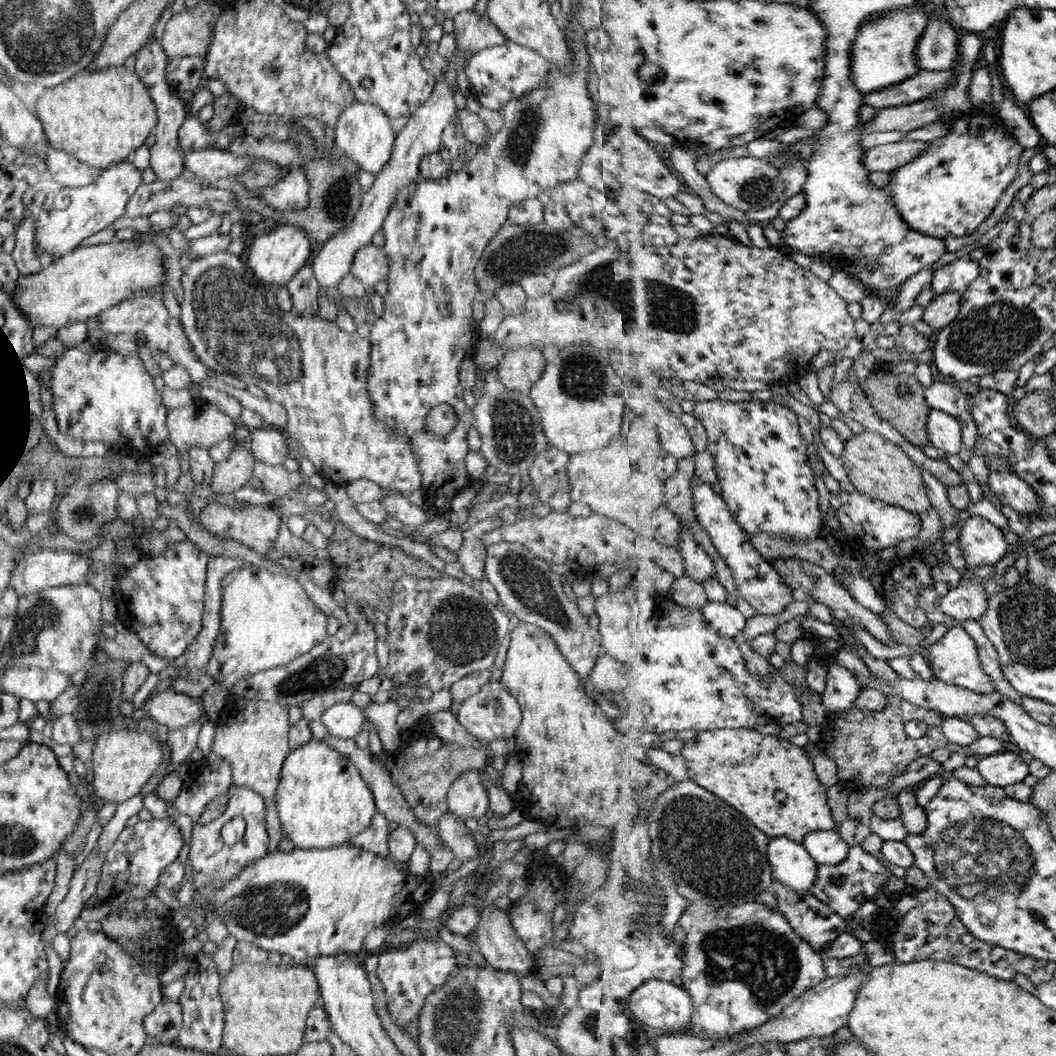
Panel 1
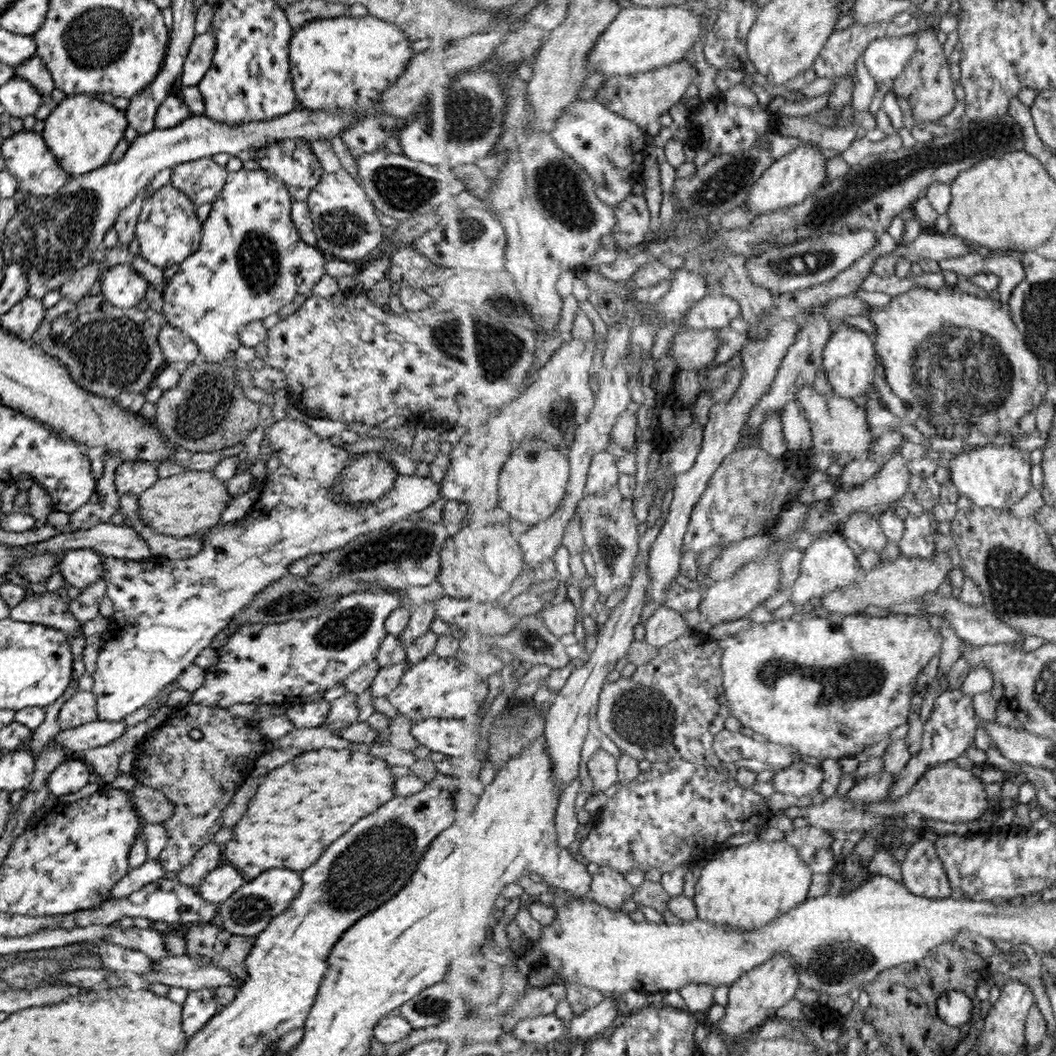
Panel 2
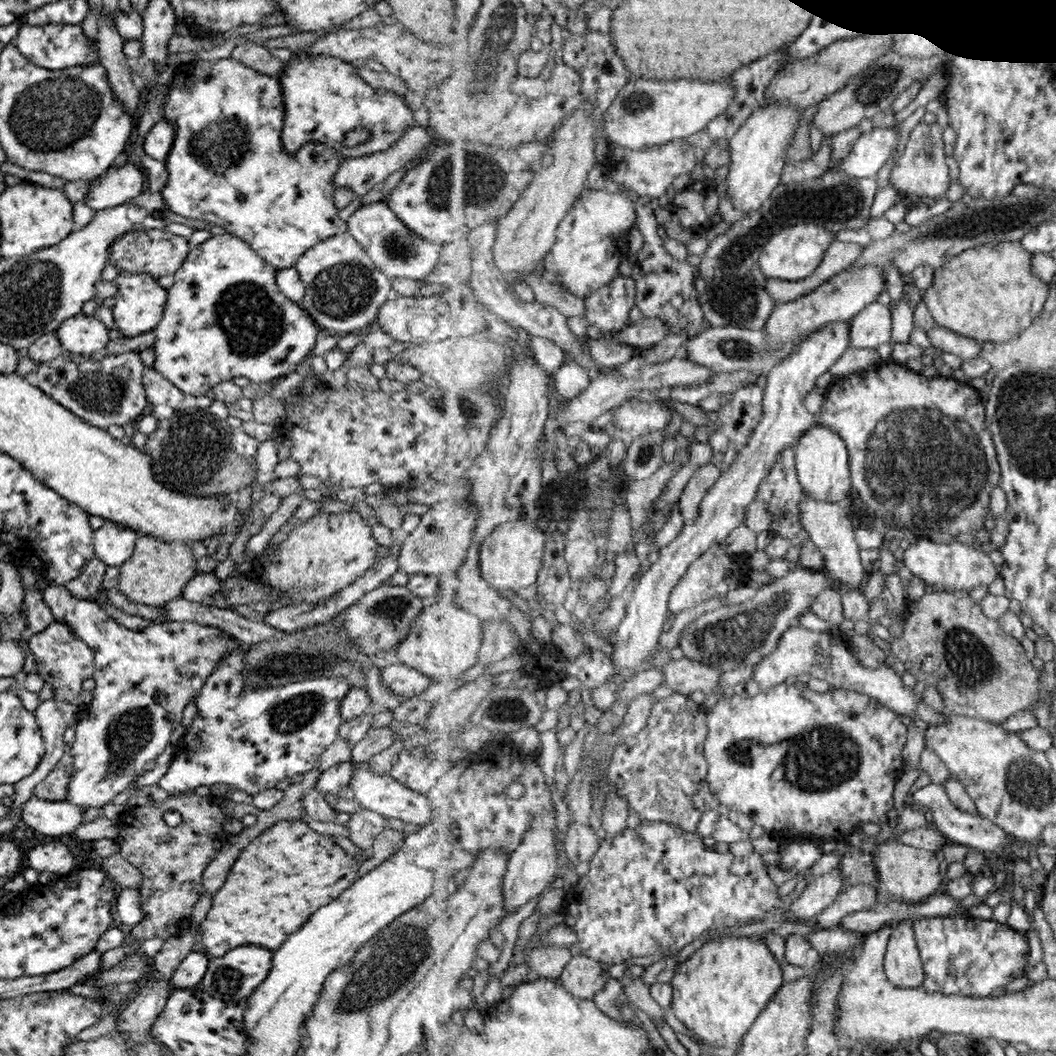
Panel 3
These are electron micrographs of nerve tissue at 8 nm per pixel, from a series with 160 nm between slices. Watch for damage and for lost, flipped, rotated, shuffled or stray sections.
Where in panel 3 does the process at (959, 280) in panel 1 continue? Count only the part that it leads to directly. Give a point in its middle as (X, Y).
(80, 335)

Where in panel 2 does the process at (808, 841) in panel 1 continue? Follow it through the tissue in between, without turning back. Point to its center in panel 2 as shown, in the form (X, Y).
(215, 887)

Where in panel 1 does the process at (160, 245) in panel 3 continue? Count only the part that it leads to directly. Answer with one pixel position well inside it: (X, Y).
(888, 158)

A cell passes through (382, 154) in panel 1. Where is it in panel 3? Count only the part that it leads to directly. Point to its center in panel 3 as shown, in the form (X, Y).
(796, 253)

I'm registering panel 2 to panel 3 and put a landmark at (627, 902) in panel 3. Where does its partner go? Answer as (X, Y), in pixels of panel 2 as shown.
(644, 824)

